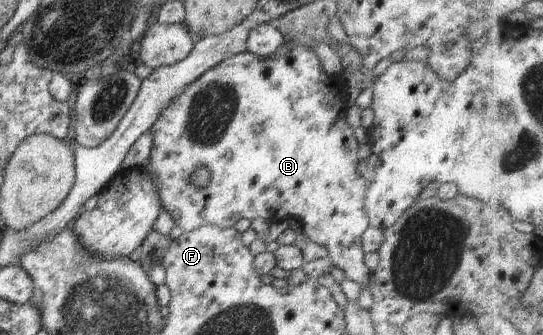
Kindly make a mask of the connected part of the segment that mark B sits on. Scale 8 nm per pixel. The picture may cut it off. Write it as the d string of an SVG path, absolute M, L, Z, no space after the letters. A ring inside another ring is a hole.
M282 45L271 57L257 57L248 51L238 53L205 72L163 110L162 116L149 130L153 134L153 149L146 162L145 170L158 185L158 196L163 209L171 214L174 224L184 232L193 231L205 224L216 225L220 228L233 227L238 220L243 220L243 218L250 221L263 218L271 224L279 224L286 219L295 219L303 225L303 234L308 240L325 246L329 251L328 258L333 266L339 266L349 280L353 280L360 286L365 285L370 280L370 271L364 264L365 255L361 249L361 238L370 226L365 205L368 182L367 175L360 176L357 173L361 158L359 153L364 150L358 145L354 130L346 122L346 110L347 89L345 83L342 82L342 78L329 76L323 72L316 52L310 47L295 45L292 49L288 49ZM201 166L205 166L210 171L211 181L207 187L199 189L190 182L190 177Z

